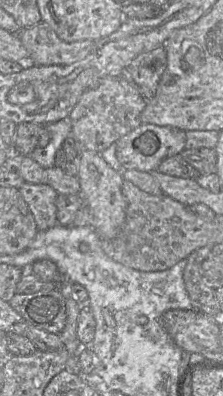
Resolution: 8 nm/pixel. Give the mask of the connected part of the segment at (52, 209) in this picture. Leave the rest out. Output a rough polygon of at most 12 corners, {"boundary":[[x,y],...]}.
{"boundary":[[24,183],[19,191],[38,231],[58,224],[57,191]]}

